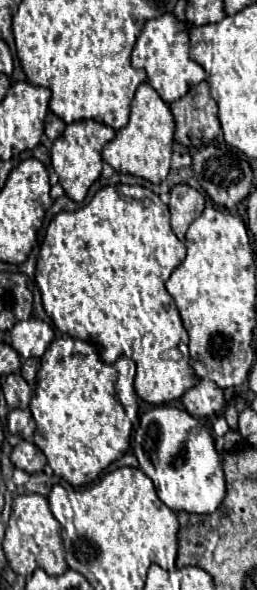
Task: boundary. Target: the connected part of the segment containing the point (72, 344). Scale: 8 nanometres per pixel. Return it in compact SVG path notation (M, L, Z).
M63 335L47 347L47 355L41 359L41 369L37 373L35 395L31 399L31 415L37 423L33 443L45 453L49 467L57 477L67 481L73 487L83 487L93 483L113 461L125 455L129 449L129 439L133 425L139 419L139 403L133 387L135 363L127 357L117 359L113 365L105 365L95 347Z

